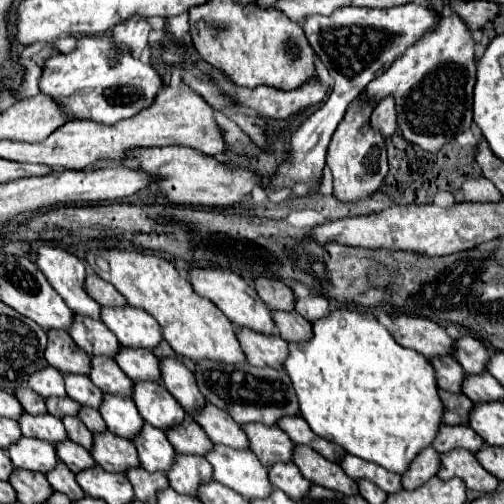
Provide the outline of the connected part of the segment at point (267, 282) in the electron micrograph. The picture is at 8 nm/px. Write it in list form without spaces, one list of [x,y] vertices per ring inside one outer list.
[[[268,277],[256,279],[256,291],[258,291],[260,299],[268,305],[270,311],[274,311],[274,309],[292,311],[294,309],[296,297],[294,297],[292,289],[276,279],[268,279]]]

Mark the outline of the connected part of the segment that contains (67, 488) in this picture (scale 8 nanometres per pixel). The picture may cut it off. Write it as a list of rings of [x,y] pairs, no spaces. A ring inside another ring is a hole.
[[[60,461],[60,465],[56,465],[56,469],[52,473],[46,475],[48,483],[58,491],[68,495],[70,501],[80,501],[82,497],[86,497],[86,493],[82,491],[82,487],[76,481],[76,475]]]

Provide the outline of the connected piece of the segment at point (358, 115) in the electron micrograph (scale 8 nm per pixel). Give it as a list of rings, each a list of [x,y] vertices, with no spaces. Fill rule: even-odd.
[[[356,101],[348,105],[346,117],[336,127],[332,141],[328,145],[326,165],[332,173],[334,197],[338,201],[360,201],[360,199],[372,197],[388,173],[384,139],[380,137],[380,133],[372,131],[372,127],[368,125],[370,113],[372,109],[356,109]]]

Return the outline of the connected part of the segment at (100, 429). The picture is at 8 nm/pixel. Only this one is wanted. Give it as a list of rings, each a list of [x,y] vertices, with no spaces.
[[[82,407],[82,411],[80,411],[78,417],[80,417],[80,421],[82,421],[92,433],[104,433],[104,431],[106,431],[104,419],[102,419],[100,411],[96,411],[96,409],[84,409],[84,407]]]

